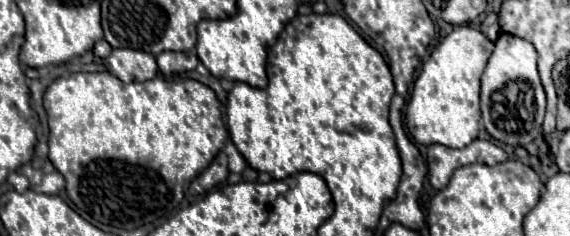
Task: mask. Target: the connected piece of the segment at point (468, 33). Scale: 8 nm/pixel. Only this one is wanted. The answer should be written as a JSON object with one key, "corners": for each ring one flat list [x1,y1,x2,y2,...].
{"corners":[[457,26,447,34,423,64,413,84,407,106,407,128,419,144,443,144,449,148,465,148,479,134,479,78,493,52,493,42,471,26]]}

